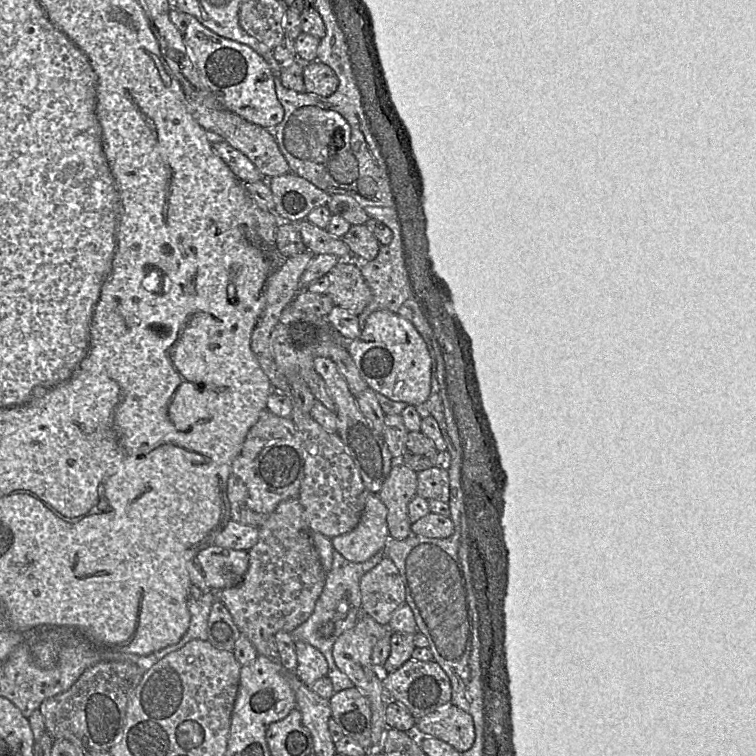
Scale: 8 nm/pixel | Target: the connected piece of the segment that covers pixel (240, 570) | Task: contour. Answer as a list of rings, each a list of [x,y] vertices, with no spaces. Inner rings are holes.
[[[211,545],[196,555],[206,584],[213,590],[238,585],[249,566],[248,551]]]

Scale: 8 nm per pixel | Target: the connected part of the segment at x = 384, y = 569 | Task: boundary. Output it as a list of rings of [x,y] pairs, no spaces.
[[[384,557],[360,579],[361,611],[377,623],[386,626],[393,612],[405,602],[405,585],[393,561]]]

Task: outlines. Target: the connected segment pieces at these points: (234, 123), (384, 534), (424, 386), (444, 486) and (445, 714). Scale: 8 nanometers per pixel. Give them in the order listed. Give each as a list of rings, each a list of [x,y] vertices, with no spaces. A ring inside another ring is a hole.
[[[186,98],[186,102],[189,113],[206,132],[246,155],[267,179],[290,172],[289,165],[273,137],[272,130],[252,124],[228,110],[209,109],[192,98]]]
[[[370,494],[357,526],[348,533],[331,538],[331,542],[345,559],[360,563],[383,550],[389,538],[387,507],[378,494]]]
[[[372,312],[359,336],[348,341],[346,348],[362,379],[375,393],[408,405],[427,401],[431,390],[432,358],[414,325],[398,313]]]
[[[433,466],[417,472],[417,495],[427,500],[448,503],[450,499],[448,470]]]
[[[447,705],[417,719],[415,727],[426,736],[448,743],[460,753],[469,750],[475,742],[473,718],[454,705]]]

